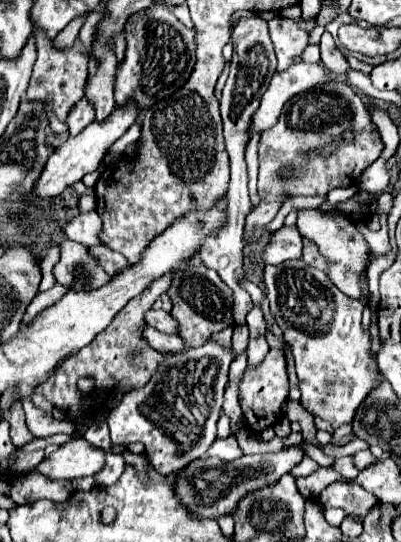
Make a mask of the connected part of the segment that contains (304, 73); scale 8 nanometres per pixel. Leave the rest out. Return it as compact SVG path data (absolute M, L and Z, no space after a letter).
M297 63L285 73L275 73L267 91L261 97L257 113L253 113L253 125L249 127L249 137L261 135L265 129L273 127L279 119L283 105L297 93L325 85L331 81L331 73L321 63Z

